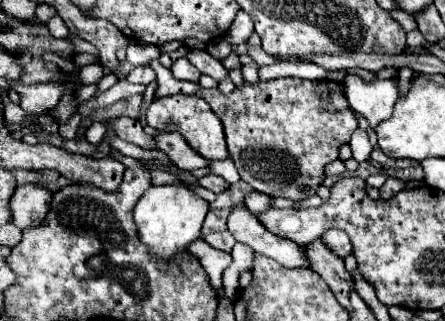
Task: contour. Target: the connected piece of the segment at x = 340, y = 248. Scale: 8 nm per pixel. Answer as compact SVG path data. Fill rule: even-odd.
M324 232L322 242L338 258L346 258L348 254L352 254L352 242L350 242L350 238L348 238L346 232Z

